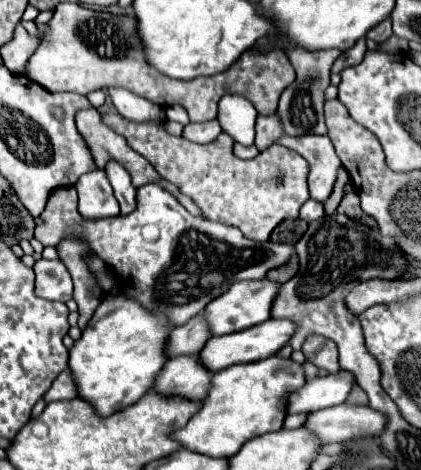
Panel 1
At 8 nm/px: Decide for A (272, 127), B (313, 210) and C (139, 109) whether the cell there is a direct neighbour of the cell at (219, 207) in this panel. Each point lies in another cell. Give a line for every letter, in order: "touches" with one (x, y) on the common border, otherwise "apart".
A: touches (268, 147)
B: touches (300, 208)
C: touches (137, 122)

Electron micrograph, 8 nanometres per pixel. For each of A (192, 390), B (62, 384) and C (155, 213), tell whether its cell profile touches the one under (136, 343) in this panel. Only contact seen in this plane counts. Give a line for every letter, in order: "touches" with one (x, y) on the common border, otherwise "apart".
A: touches (158, 374)
B: touches (74, 379)
C: touches (147, 308)

